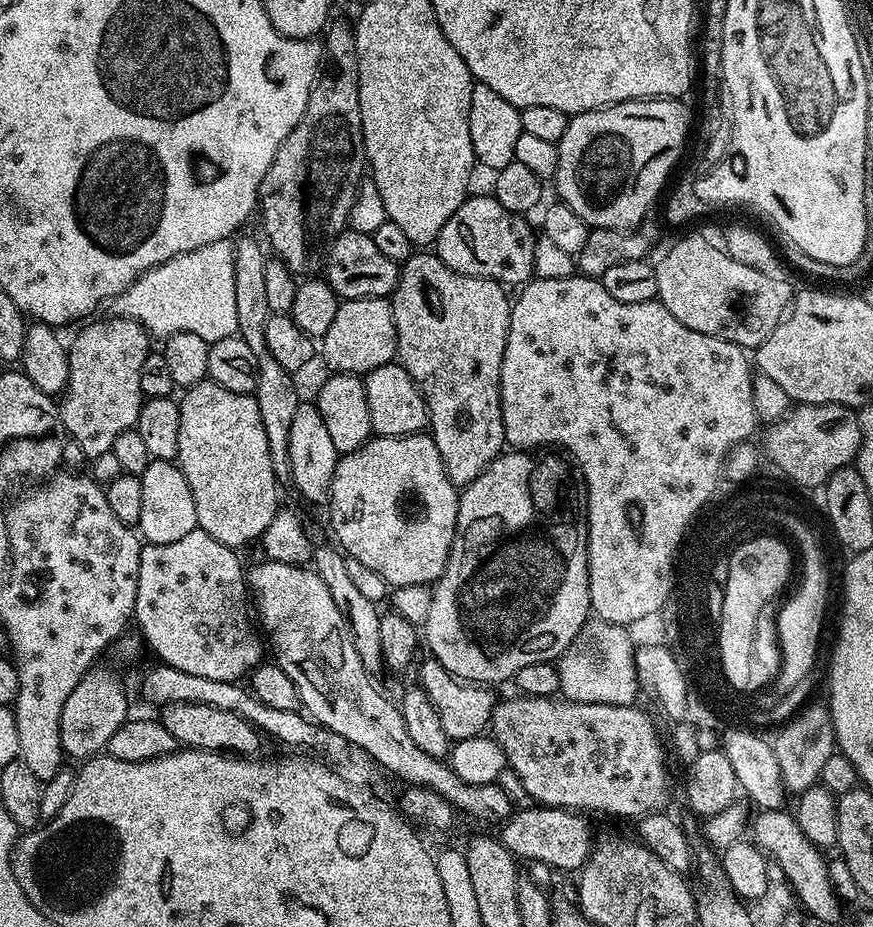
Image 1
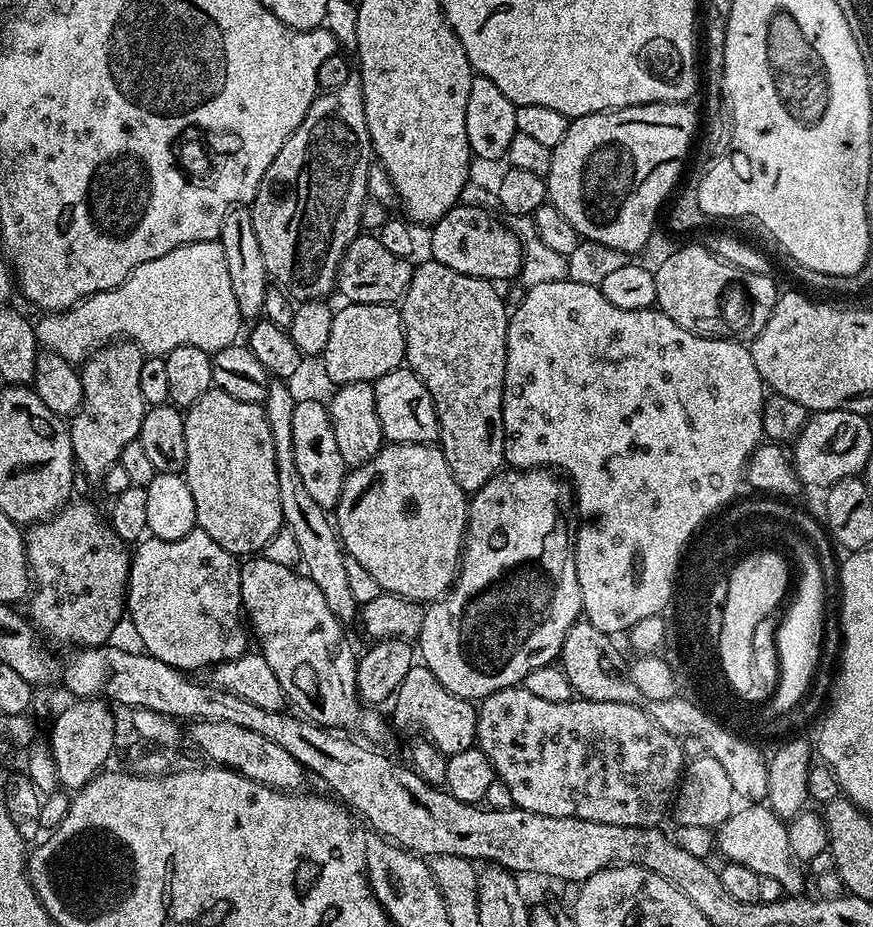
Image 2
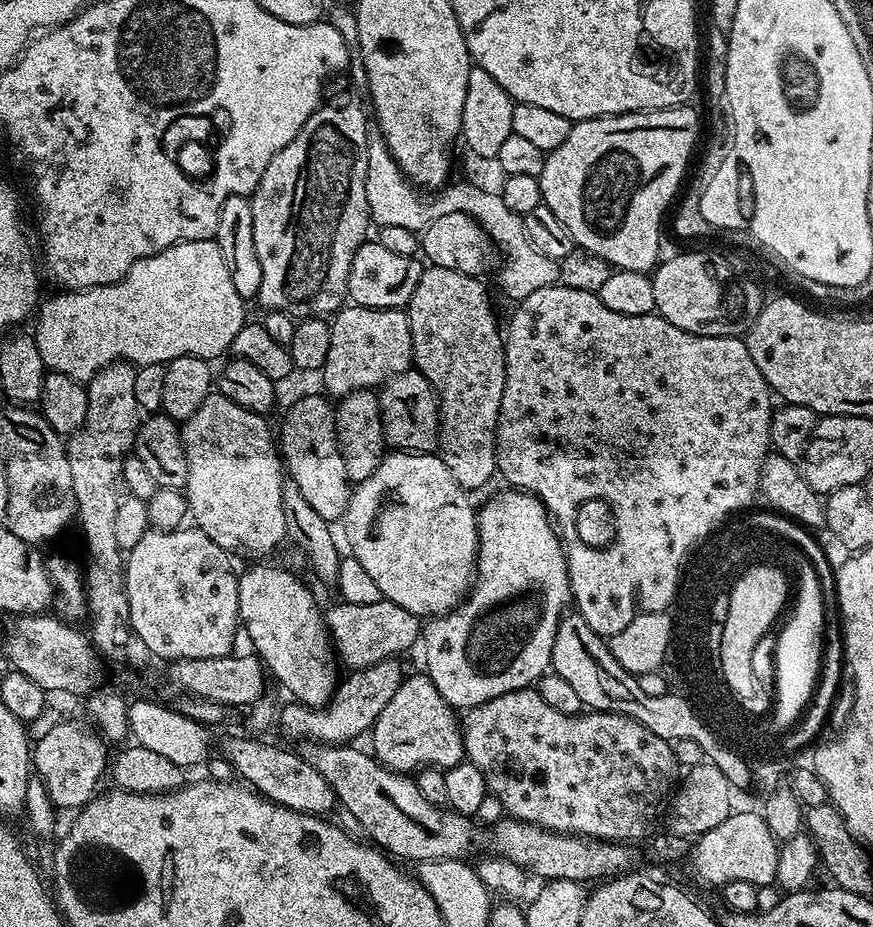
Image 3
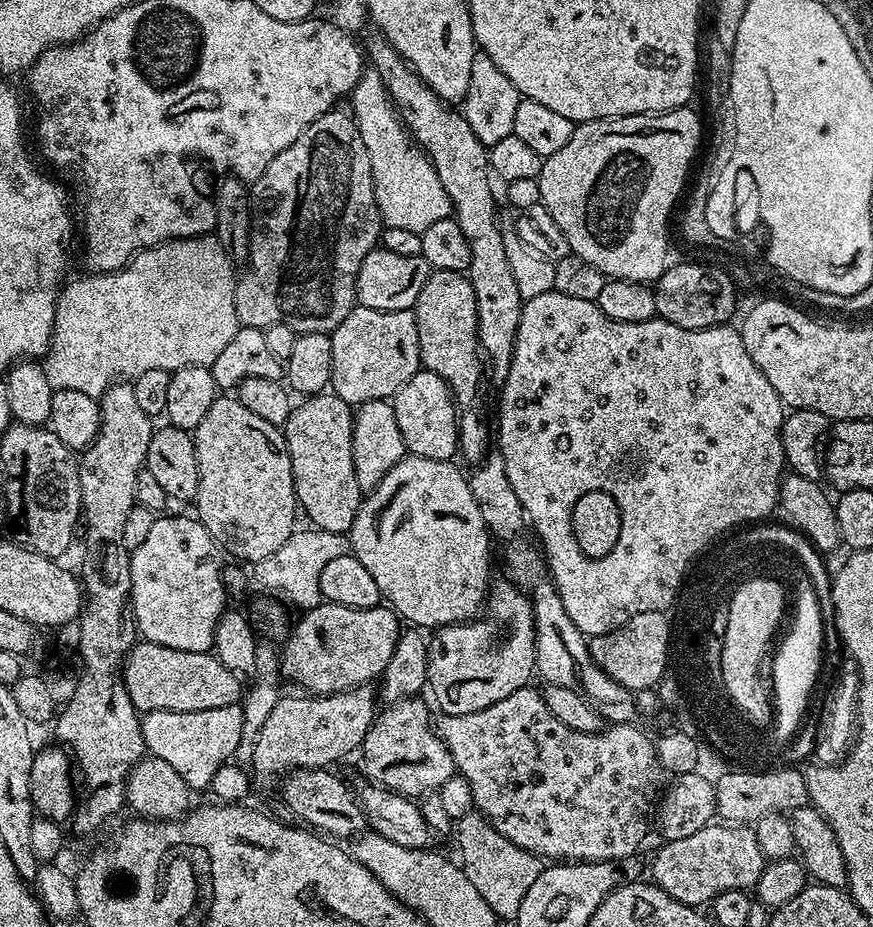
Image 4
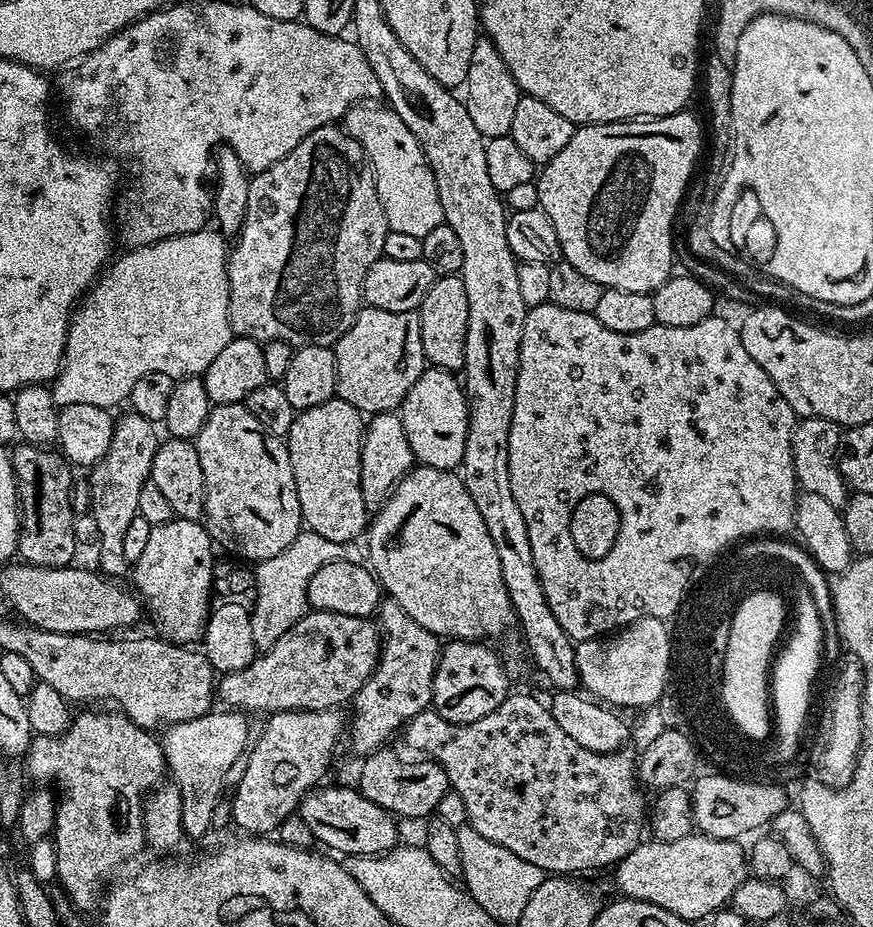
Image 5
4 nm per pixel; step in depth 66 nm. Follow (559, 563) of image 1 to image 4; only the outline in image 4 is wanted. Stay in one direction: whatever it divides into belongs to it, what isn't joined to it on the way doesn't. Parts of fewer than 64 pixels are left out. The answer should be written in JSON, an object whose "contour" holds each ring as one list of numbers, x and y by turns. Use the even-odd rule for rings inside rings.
{"contour":[[504,578,501,584,491,585,487,601,482,609,482,614,471,620,465,620,463,624,448,624,444,628,437,628,431,633,428,640,428,683,427,687,432,688,436,695,436,704,439,711,445,716,457,716,458,714,474,714,474,710,486,710,486,706,494,706,506,694,514,694,514,690,529,687,531,676,536,672,536,615,532,611,531,599,511,579]]}

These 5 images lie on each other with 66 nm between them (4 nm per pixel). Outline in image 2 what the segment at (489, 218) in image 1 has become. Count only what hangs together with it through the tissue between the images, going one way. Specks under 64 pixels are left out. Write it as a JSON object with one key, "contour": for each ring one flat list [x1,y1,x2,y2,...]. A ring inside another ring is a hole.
{"contour":[[457,204,440,221,431,225,431,259,442,262,442,266,450,266,450,270,458,270,458,274,477,276,493,282,515,281,523,266,524,246,504,220,495,220,492,216,489,209]]}

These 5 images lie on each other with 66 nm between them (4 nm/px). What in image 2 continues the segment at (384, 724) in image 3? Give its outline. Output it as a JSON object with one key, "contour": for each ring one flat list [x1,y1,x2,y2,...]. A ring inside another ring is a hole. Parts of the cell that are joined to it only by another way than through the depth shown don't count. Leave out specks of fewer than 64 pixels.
{"contour":[[422,662,413,663,410,674,406,674,402,686,396,691,395,704,396,709,392,716,390,714,391,723,400,728,420,727,426,739,446,757,462,754,462,750,476,744,477,705,450,694,450,690,446,690]]}

